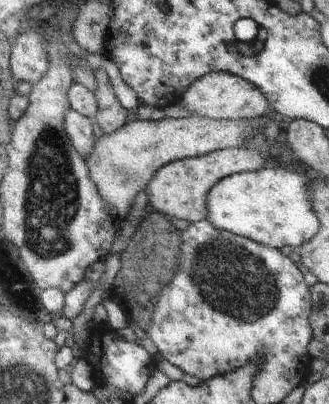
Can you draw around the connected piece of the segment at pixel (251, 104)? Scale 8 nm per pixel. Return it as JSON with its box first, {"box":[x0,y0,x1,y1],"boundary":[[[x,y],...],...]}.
{"box":[180,72,272,120],"boundary":[[[212,72],[200,77],[183,93],[180,105],[190,113],[217,120],[243,120],[272,115],[266,96],[250,81],[228,72]]]}

